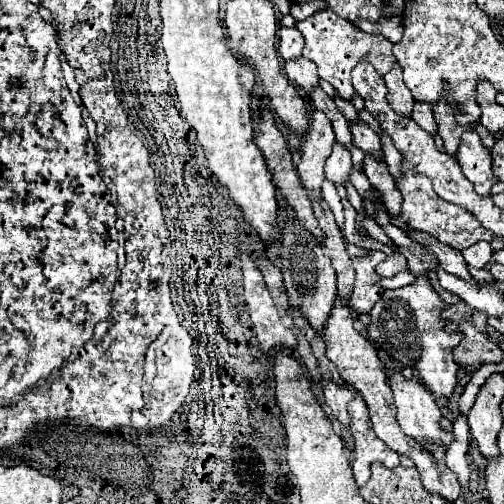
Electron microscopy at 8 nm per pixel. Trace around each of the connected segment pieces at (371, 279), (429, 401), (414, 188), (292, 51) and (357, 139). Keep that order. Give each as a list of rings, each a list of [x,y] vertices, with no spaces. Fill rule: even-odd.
[[[368,251],[364,259],[352,259],[356,267],[356,281],[350,293],[350,307],[354,309],[356,315],[370,313],[384,293],[380,277],[374,269],[376,263],[380,263],[382,259],[386,259],[386,255],[380,251]]]
[[[402,373],[392,375],[390,389],[394,393],[396,403],[396,421],[400,429],[412,439],[434,439],[436,443],[450,445],[454,435],[446,435],[440,429],[440,409],[432,397],[432,393],[420,383],[418,377],[406,379]]]
[[[402,161],[402,175],[396,181],[398,191],[402,193],[402,207],[400,213],[402,217],[390,217],[390,223],[400,227],[400,229],[414,229],[414,231],[424,231],[428,235],[436,238],[440,243],[446,243],[458,251],[478,243],[478,241],[490,241],[494,235],[490,233],[490,229],[484,229],[480,225],[480,221],[466,209],[454,207],[452,203],[446,203],[444,199],[440,199],[434,189],[430,179],[426,179],[424,175],[416,173],[416,169],[412,167],[410,161]]]
[[[282,27],[278,29],[278,53],[282,55],[284,61],[296,59],[302,55],[302,35],[298,33],[296,27]]]
[[[352,121],[350,133],[352,133],[354,145],[360,147],[364,153],[374,153],[376,157],[382,157],[380,137],[374,133],[374,129],[370,125],[366,125],[364,121]]]

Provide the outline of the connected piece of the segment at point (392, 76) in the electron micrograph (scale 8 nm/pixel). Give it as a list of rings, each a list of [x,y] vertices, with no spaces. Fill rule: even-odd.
[[[394,65],[394,69],[384,75],[384,81],[386,81],[386,87],[388,87],[388,99],[390,99],[392,109],[400,115],[410,115],[410,109],[414,107],[414,97],[402,81],[400,65]]]

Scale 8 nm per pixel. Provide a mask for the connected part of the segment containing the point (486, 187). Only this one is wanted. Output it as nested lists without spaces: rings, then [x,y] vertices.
[[[464,131],[458,145],[457,162],[466,178],[482,196],[491,195],[491,188],[499,180],[493,174],[490,151],[482,145],[476,131]]]

